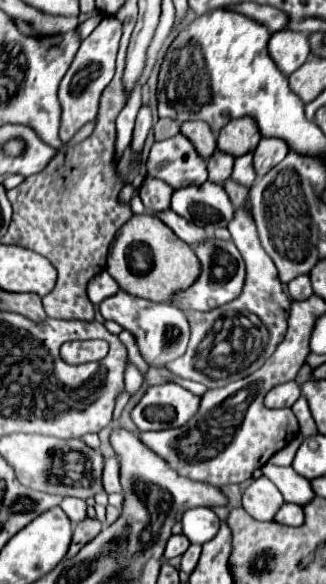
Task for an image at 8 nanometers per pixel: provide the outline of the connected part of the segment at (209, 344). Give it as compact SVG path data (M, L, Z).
M239 208L233 222L227 228L247 266L245 288L239 298L221 308L209 312L189 310L187 312L187 320L191 324L189 348L185 356L167 364L167 370L171 370L173 374L201 382L207 388L221 388L229 382L235 382L259 370L285 338L291 304L291 298L287 296L287 292L283 292L283 286L277 278L273 260L269 260L269 256L261 248L251 214L245 212L245 208Z

